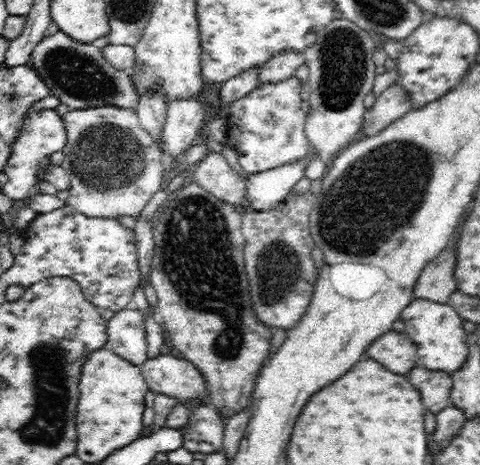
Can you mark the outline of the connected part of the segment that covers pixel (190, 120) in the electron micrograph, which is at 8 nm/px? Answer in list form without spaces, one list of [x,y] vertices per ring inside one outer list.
[[[177,99],[167,105],[161,136],[164,155],[172,160],[194,146],[194,138],[204,126],[204,107],[196,99]]]

